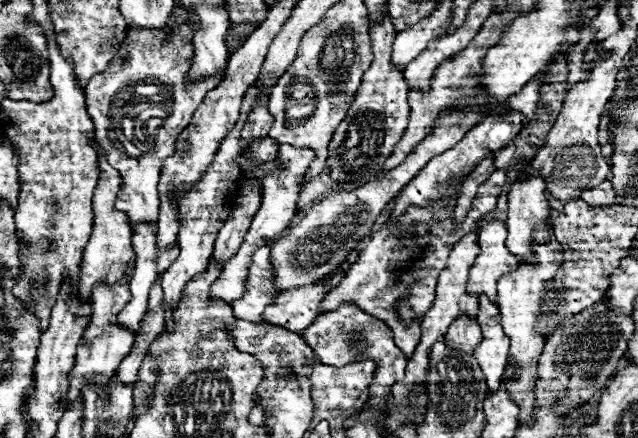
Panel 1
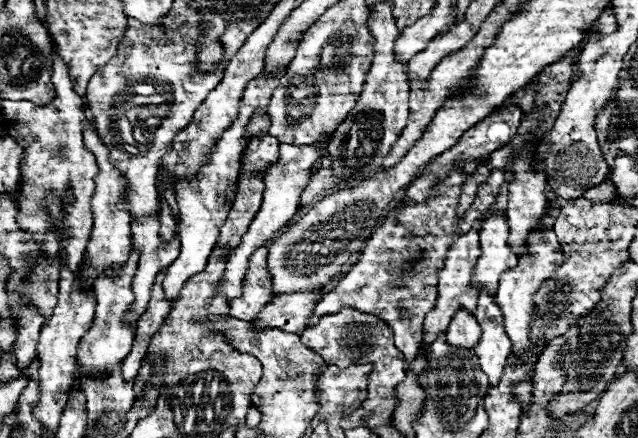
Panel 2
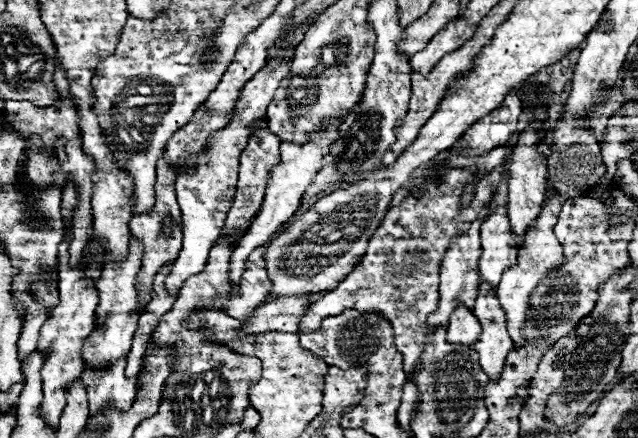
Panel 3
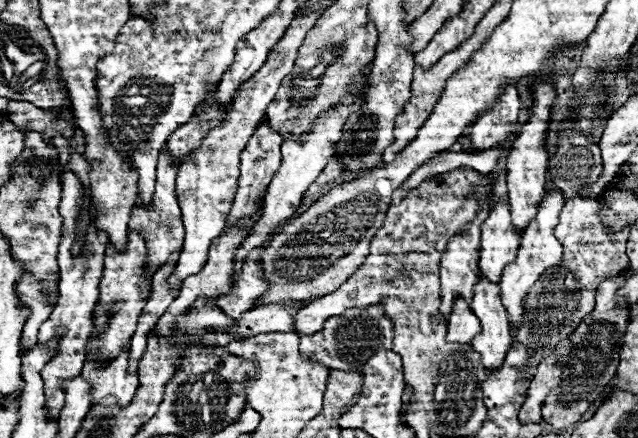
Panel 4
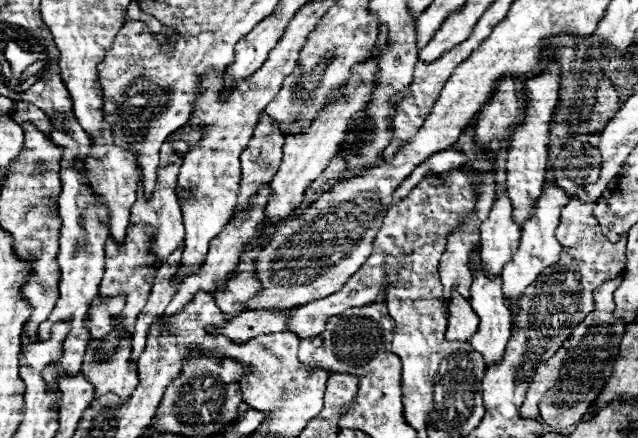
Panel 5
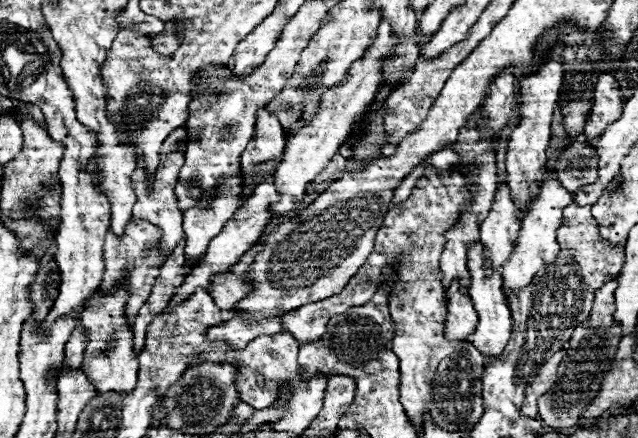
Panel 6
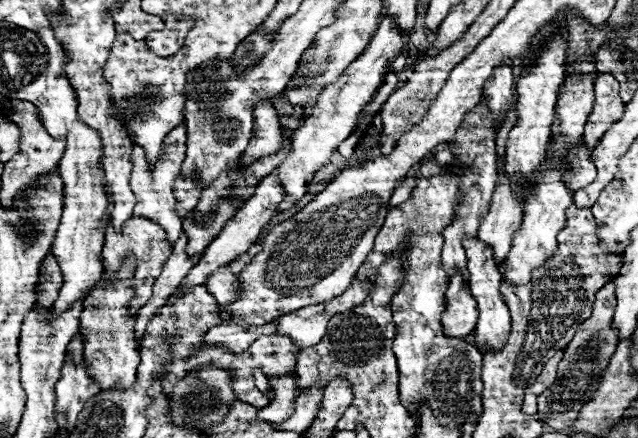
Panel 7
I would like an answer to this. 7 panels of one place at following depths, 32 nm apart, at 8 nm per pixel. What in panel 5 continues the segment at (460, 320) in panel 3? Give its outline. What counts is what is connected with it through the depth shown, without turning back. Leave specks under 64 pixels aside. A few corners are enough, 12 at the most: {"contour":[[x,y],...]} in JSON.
{"contour":[[452,292],[446,340],[468,342],[478,330],[470,300]]}

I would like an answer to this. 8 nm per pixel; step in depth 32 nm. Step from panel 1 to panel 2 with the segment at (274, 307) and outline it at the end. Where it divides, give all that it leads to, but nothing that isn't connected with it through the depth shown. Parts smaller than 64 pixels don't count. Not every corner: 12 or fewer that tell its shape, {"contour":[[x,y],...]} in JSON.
{"contour":[[296,292],[268,302],[254,330],[302,332],[326,294]]}

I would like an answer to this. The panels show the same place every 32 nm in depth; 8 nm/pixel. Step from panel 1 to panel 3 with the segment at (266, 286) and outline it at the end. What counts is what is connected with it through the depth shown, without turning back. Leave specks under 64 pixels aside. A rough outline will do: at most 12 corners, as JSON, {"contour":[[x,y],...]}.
{"contour":[[248,256],[238,294],[222,302],[226,314],[244,320],[272,288],[262,256]]}

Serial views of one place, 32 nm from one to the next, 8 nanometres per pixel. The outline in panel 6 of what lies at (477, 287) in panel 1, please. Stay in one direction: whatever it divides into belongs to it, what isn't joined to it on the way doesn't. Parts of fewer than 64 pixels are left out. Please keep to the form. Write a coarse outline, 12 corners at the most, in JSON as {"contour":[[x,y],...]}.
{"contour":[[504,182],[480,224],[494,270],[506,264],[518,230],[518,208]]}

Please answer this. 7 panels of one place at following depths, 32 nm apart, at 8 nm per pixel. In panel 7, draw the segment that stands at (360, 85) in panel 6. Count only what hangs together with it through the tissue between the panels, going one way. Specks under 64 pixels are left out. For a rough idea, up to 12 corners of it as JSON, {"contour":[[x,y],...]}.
{"contour":[[384,18],[278,166],[290,210],[350,136],[408,34]]}

